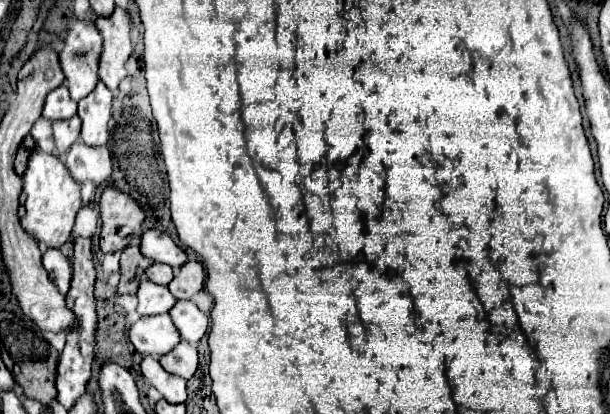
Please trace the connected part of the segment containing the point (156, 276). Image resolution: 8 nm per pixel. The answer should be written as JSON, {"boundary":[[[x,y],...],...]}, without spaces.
{"boundary":[[[154,263],[146,269],[146,277],[158,285],[168,285],[174,277],[174,269],[170,265],[164,265],[164,263]]]}

